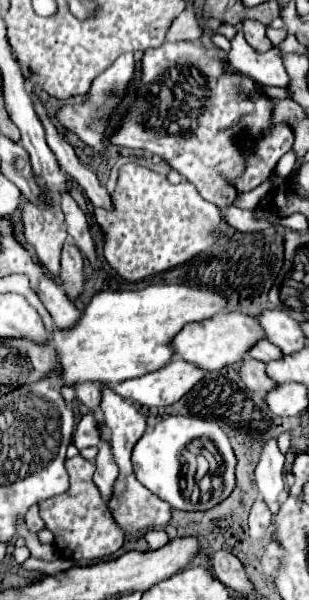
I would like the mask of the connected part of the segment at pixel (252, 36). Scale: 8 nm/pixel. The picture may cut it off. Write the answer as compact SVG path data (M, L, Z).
M243 21L243 33L255 51L269 51L273 47L265 35L265 25L259 21Z

